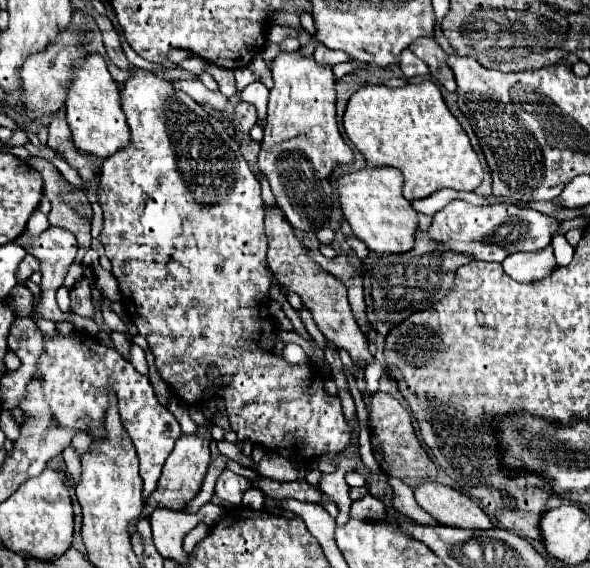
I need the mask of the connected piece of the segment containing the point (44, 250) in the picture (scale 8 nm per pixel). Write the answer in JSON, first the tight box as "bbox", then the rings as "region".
{"bbox":[16,228,99,336],"region":[[[48,228],[48,230],[42,232],[40,236],[34,236],[34,238],[32,238],[32,236],[28,234],[28,230],[26,230],[24,234],[20,234],[20,238],[16,238],[16,244],[18,244],[20,248],[24,248],[28,254],[32,254],[32,256],[40,262],[40,272],[42,272],[42,282],[40,282],[40,286],[42,286],[42,300],[40,300],[40,308],[38,308],[40,316],[42,316],[42,318],[50,318],[50,320],[54,320],[54,322],[67,320],[74,324],[76,330],[84,332],[88,334],[88,336],[96,336],[99,329],[92,319],[82,318],[73,312],[64,314],[64,312],[60,312],[60,308],[58,308],[58,304],[56,304],[56,290],[64,284],[64,278],[66,278],[66,274],[68,274],[68,268],[70,268],[70,264],[72,264],[74,258],[76,258],[78,242],[76,242],[76,238],[74,238],[74,234],[68,232],[68,230],[64,230],[64,228]]]}

